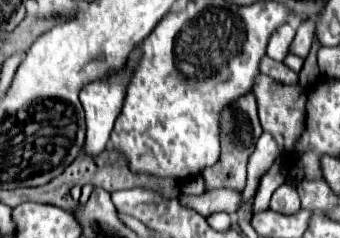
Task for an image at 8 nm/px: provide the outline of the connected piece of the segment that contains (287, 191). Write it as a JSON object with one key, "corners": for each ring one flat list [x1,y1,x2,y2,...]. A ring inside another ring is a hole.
{"corners":[[282,184,280,188,276,188,276,192,270,198,270,210,292,216,300,210,300,198,296,194,294,186,286,186]]}

